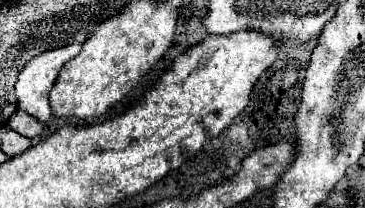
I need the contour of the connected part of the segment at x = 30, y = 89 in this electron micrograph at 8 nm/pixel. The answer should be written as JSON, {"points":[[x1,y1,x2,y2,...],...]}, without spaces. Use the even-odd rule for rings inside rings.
{"points":[[70,44,66,48,48,50,38,54,28,62,26,68,18,74,16,82,16,98,18,108,38,118,40,122,48,122,52,116,48,106,48,92,60,72,60,68,80,52,80,44]]}

